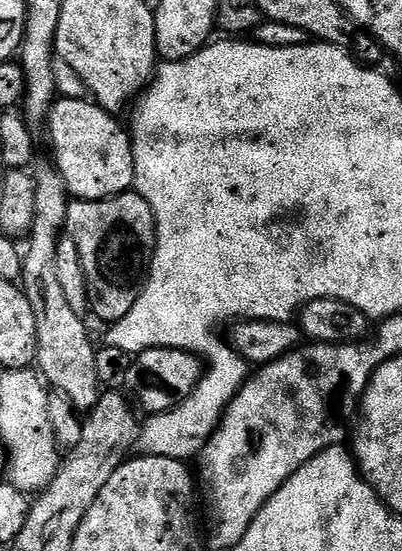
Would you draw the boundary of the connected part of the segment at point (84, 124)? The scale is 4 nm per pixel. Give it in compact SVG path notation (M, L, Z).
M64 98L53 102L52 112L48 115L46 134L52 137L52 150L56 153L54 165L66 184L69 195L73 199L102 201L106 198L118 197L133 189L136 177L136 153L132 150L132 140L127 129L116 123L117 119L96 105L95 101L83 102L80 98Z

